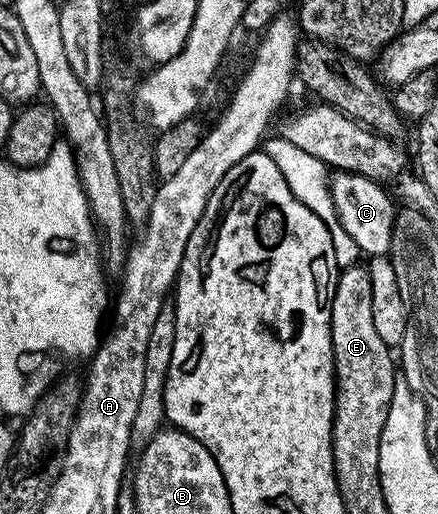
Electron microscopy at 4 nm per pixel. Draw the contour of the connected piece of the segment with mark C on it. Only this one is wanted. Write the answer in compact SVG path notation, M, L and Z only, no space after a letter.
M336 171L330 177L330 190L333 197L334 211L337 222L345 229L346 235L357 244L359 252L369 257L388 257L392 247L392 228L396 226L397 210L394 206L393 198L384 190L385 186L378 181L372 181L368 177L363 177L360 173L346 173Z

